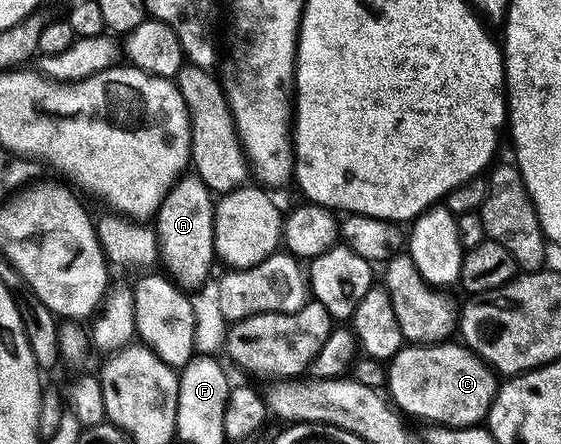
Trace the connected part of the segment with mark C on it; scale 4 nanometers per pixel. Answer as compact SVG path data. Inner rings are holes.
M453 343L409 344L401 347L393 355L392 360L388 361L387 392L392 403L406 417L418 416L421 420L430 420L428 422L430 425L447 428L472 428L488 417L490 406L493 405L499 387L496 373L485 361L474 355L471 349L465 347L464 343Z

